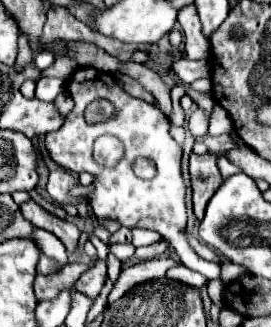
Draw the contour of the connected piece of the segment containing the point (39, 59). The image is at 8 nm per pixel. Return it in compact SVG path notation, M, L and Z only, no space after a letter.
M44 50L34 55L33 62L35 66L40 71L42 71L46 69L48 66L50 66L54 62L54 60L55 60L55 55L48 50Z

